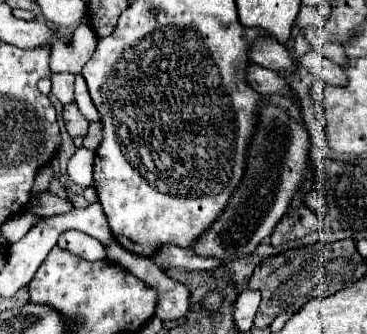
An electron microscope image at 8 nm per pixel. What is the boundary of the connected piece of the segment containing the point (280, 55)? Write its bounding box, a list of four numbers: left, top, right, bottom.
[250,39,294,73]

